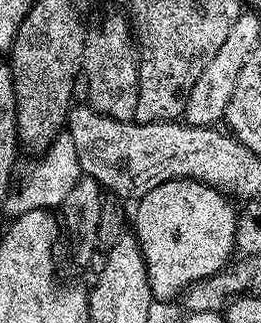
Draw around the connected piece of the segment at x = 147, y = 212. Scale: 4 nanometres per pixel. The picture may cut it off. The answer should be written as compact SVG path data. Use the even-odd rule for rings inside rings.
M179 178L166 184L158 184L158 188L146 192L146 196L138 199L135 203L136 210L134 206L134 233L140 241L140 251L148 269L153 299L183 295L190 284L209 278L211 274L218 274L229 265L236 248L238 210L228 202L231 201L219 190L204 182L195 182L193 178Z

